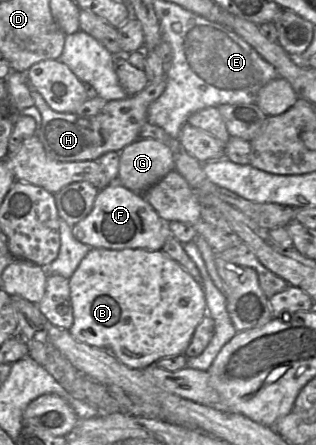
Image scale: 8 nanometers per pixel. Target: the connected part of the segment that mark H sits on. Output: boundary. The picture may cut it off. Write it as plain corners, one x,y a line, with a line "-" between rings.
166,75
155,78
141,92
122,100
107,102
94,116
79,117
74,113
59,113
52,110
43,97
29,85
34,106
42,117
41,125
35,135
42,143
47,156
59,162
98,160
107,152
121,152
126,146
139,139
142,126
148,123
149,105
161,96
166,86

